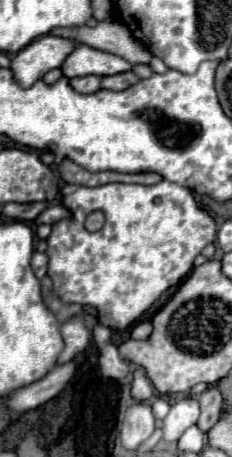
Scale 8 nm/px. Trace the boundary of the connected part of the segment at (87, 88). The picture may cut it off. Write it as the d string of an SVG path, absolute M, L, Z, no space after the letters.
M82 76L82 78L70 78L70 86L82 94L92 94L100 88L100 76Z

